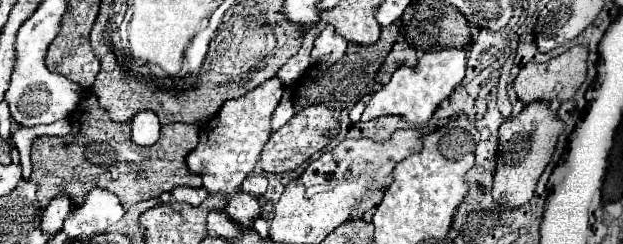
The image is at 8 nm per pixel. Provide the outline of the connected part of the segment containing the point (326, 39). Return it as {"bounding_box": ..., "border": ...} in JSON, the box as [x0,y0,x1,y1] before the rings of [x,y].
{"bounding_box":[312,27,346,69],"border":[[[326,27],[326,29],[320,33],[318,41],[314,43],[312,63],[320,65],[320,69],[326,69],[326,67],[334,65],[334,63],[342,57],[344,51],[346,51],[346,41],[344,41],[342,37],[338,37],[338,35],[334,33],[334,29]]]}

